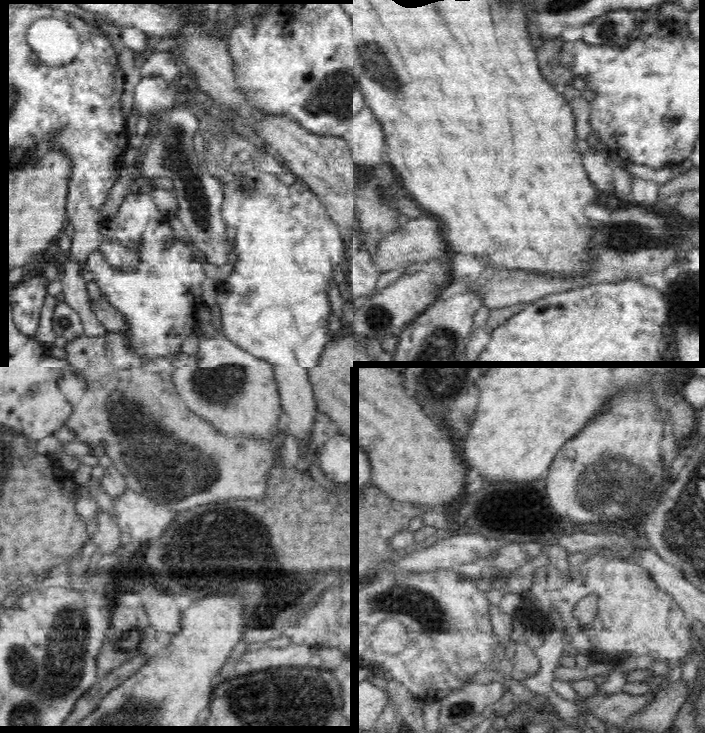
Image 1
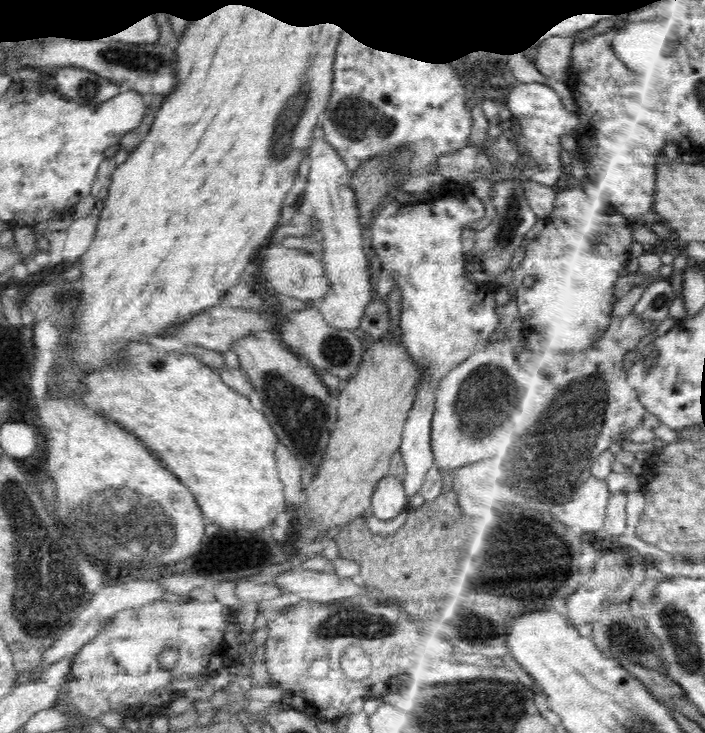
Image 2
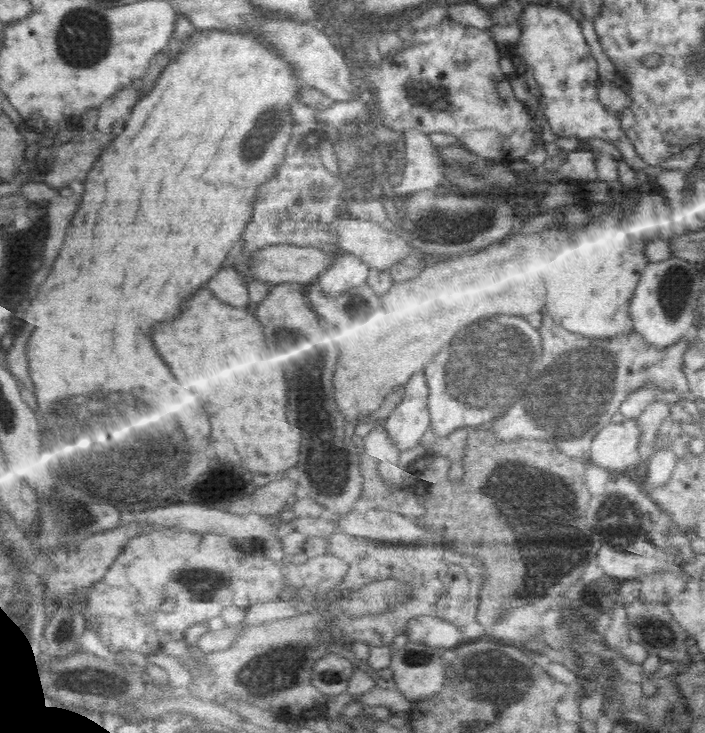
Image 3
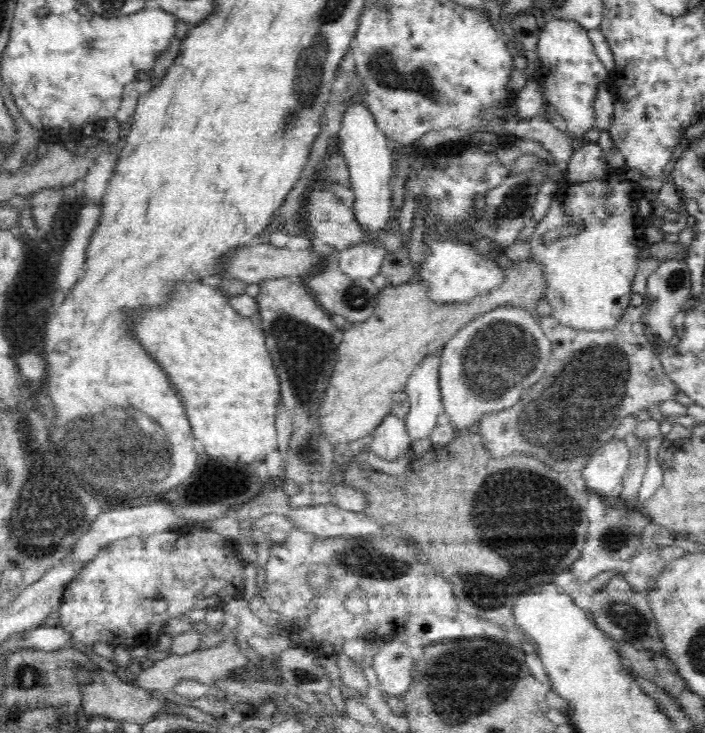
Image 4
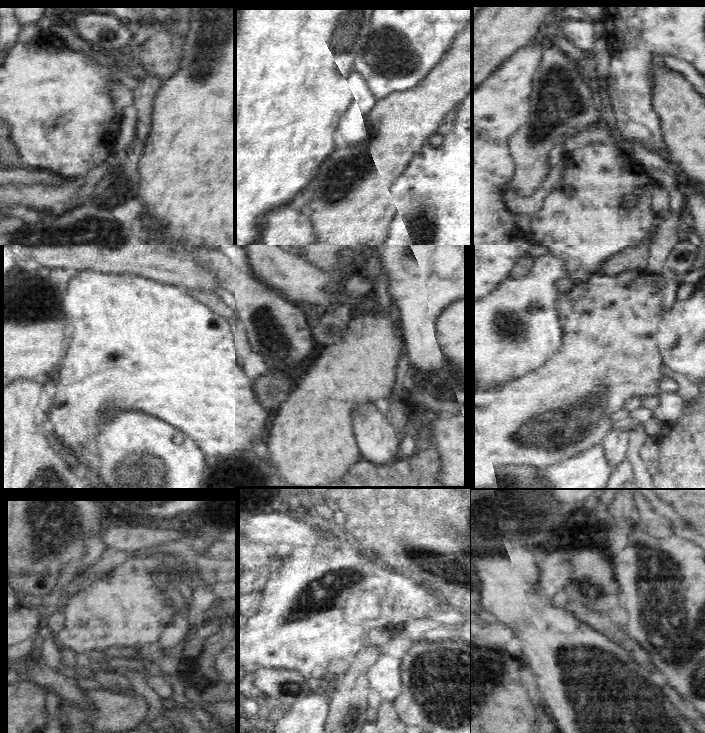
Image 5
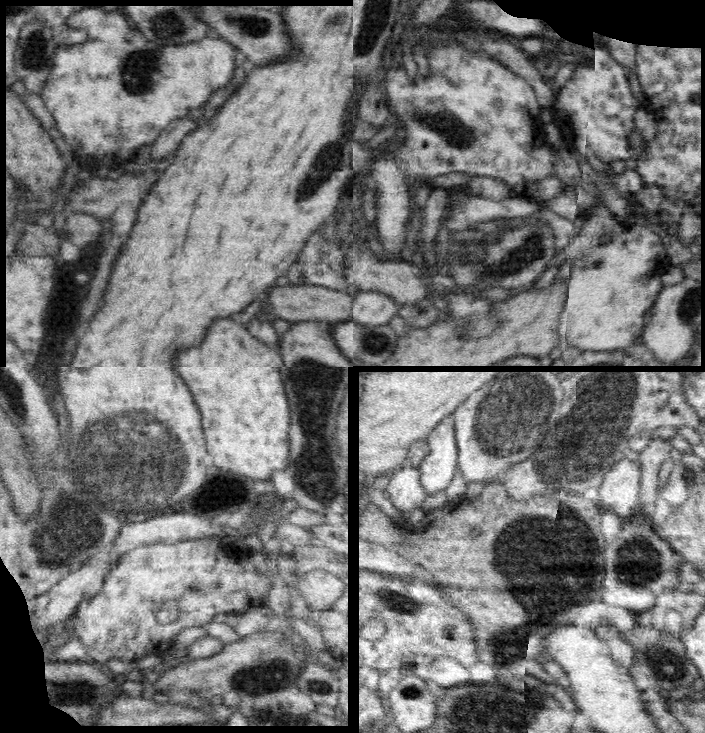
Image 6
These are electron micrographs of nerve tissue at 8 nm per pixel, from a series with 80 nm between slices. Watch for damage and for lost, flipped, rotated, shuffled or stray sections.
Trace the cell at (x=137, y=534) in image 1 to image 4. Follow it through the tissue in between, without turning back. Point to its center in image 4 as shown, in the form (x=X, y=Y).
(x=606, y=473)

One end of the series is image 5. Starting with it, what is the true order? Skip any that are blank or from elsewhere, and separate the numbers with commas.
5, 1, 2, 4, 6, 3

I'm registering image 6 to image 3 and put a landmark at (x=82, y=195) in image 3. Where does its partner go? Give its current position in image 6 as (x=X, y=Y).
(x=128, y=227)

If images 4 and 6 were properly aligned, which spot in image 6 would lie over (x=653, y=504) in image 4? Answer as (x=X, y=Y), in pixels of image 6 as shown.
(x=666, y=535)

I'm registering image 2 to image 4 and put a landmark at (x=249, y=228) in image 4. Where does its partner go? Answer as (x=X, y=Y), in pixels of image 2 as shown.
(x=219, y=291)

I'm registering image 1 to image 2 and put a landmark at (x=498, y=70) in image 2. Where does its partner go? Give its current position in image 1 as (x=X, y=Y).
(x=191, y=60)

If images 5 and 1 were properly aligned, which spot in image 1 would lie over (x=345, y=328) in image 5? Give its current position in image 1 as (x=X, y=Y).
(x=363, y=351)

